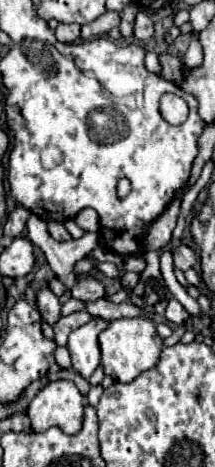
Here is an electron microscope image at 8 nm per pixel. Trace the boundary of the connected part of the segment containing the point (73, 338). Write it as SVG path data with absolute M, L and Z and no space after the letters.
M91 319L87 325L75 329L69 335L67 349L73 359L73 369L79 371L83 377L91 377L91 373L101 363L99 351L99 333L106 329L108 322L103 319Z

